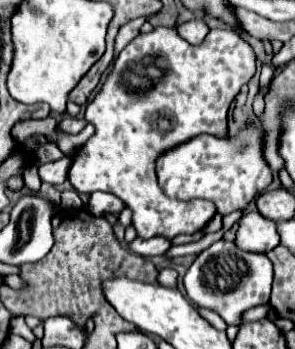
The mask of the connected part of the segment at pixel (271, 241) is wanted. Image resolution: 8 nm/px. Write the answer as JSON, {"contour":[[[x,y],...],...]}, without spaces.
{"contour":[[[257,210],[245,212],[239,220],[237,230],[237,248],[245,252],[269,252],[279,244],[277,224],[263,218]]]}

